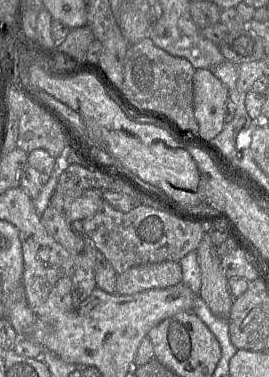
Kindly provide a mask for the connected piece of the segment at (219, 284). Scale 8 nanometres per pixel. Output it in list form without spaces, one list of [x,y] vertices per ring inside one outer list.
[[[208,232],[204,233],[197,255],[202,284],[199,297],[215,316],[228,318],[234,298],[228,289],[228,277],[221,267],[216,246],[211,242]]]

